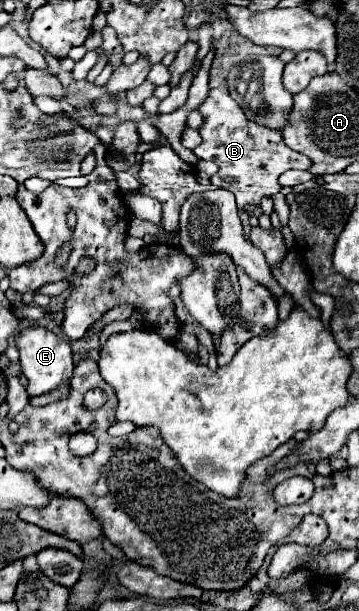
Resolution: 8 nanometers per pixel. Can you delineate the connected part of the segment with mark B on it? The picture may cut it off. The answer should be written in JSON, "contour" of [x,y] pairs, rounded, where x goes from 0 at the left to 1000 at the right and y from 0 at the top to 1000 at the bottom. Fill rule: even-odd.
{"contour":[[[630,133],[579,152],[574,165],[557,172],[557,182],[568,188],[568,205],[557,208],[563,234],[540,244],[540,254],[552,260],[596,264],[607,270],[607,283],[585,296],[613,309],[646,313],[663,342],[685,342],[691,336],[724,336],[730,322],[769,319],[780,313],[774,290],[791,280],[864,273],[864,260],[847,260],[841,250],[802,244],[780,218],[685,195],[680,182],[641,159]]]}

